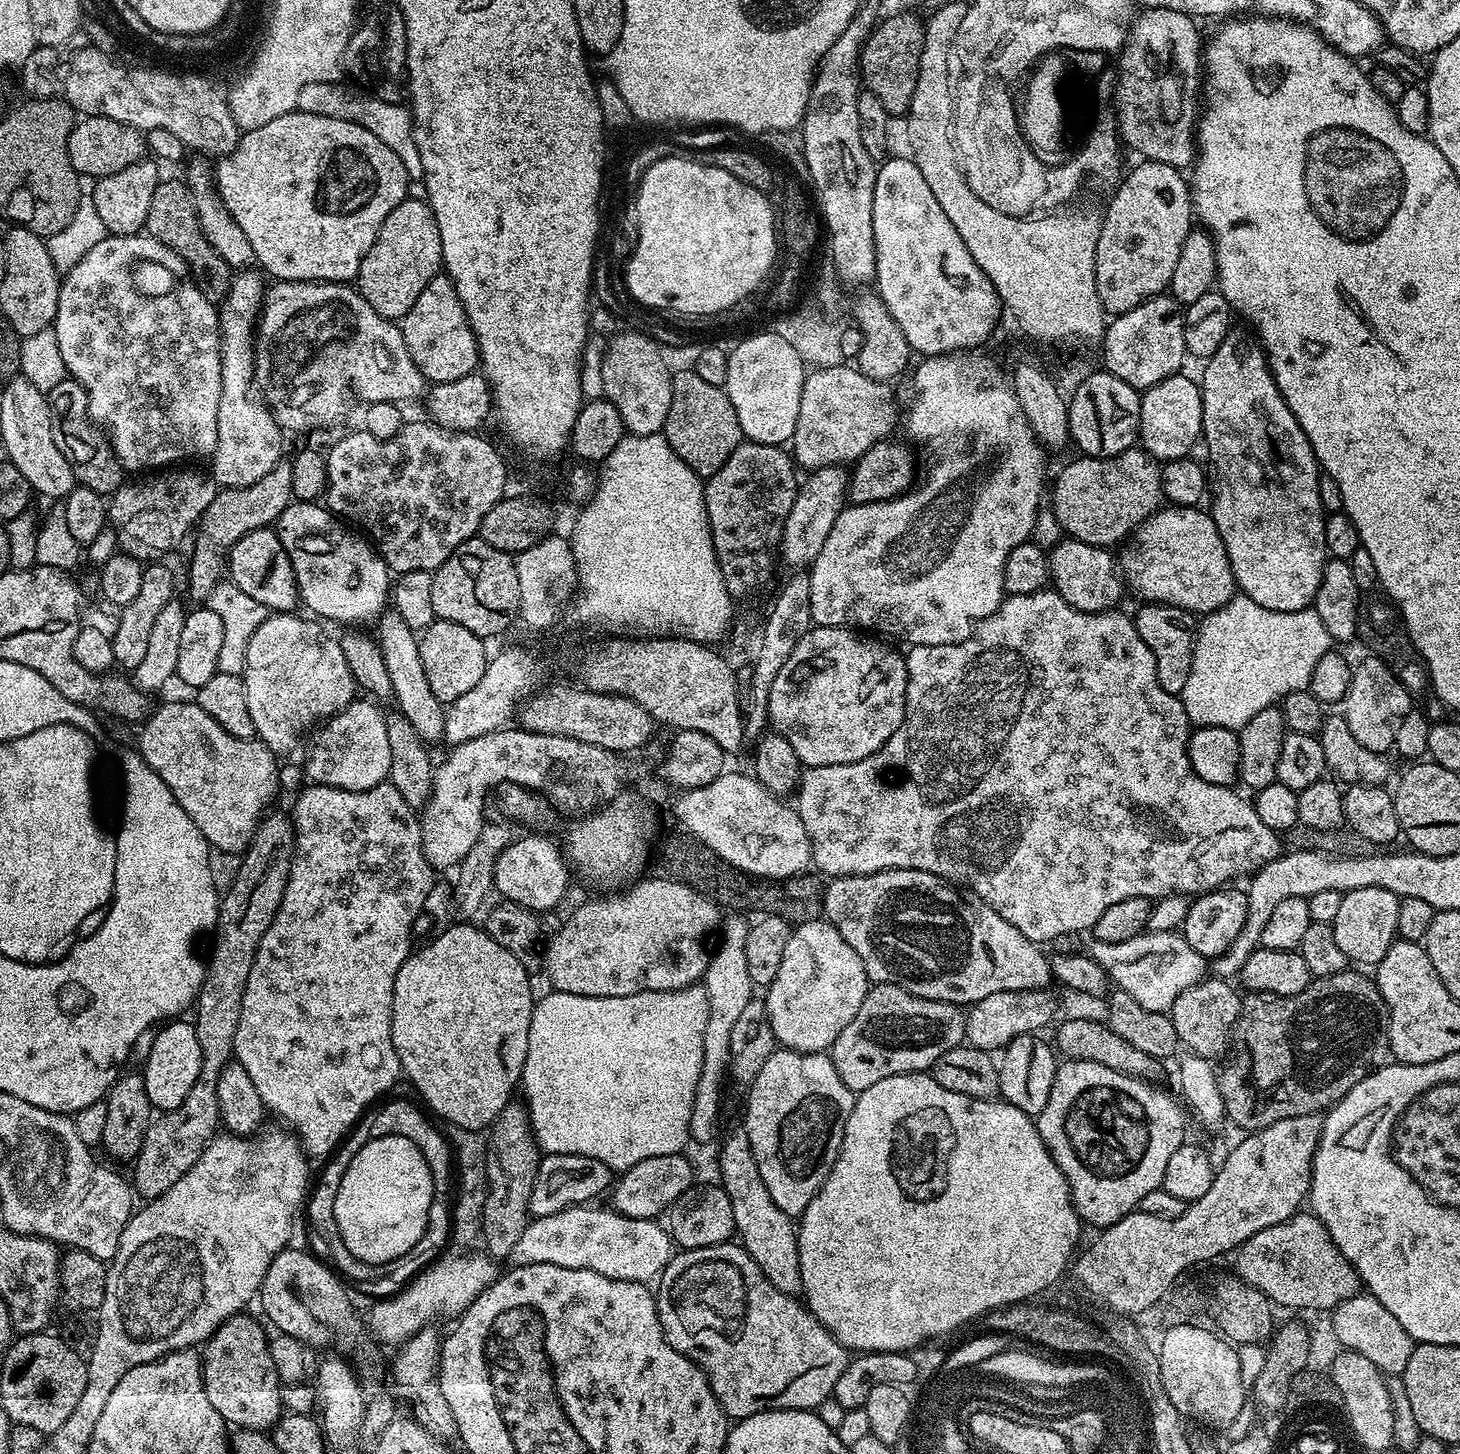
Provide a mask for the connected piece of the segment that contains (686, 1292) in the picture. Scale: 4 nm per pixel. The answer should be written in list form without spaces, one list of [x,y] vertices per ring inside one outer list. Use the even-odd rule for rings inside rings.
[[[729,1242],[727,1244],[715,1244],[705,1248],[690,1248],[680,1250],[668,1261],[663,1272],[658,1277],[658,1285],[654,1295],[656,1297],[656,1309],[660,1325],[664,1331],[666,1342],[674,1350],[678,1350],[686,1358],[690,1358],[706,1374],[714,1394],[718,1398],[720,1407],[724,1410],[724,1415],[733,1421],[744,1420],[748,1416],[753,1416],[759,1412],[767,1412],[769,1408],[802,1408],[805,1410],[819,1409],[820,1404],[825,1399],[831,1397],[834,1386],[838,1382],[838,1377],[842,1375],[842,1370],[846,1370],[850,1359],[849,1349],[840,1345],[834,1337],[824,1328],[816,1315],[808,1311],[807,1307],[796,1296],[782,1294],[782,1290],[774,1290],[774,1286],[758,1270],[758,1266],[750,1258],[750,1254],[739,1243]]]

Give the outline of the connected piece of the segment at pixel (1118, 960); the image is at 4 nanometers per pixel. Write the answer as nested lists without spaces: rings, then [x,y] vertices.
[[[1145,930],[1126,942],[1111,944],[1093,939],[1091,943],[1092,945],[1086,948],[1087,955],[1091,956],[1098,966],[1102,966],[1102,970],[1106,970],[1109,981],[1119,991],[1130,994],[1130,998],[1134,998],[1138,1006],[1146,1006],[1146,1010],[1167,1013],[1174,1006],[1178,994],[1182,994],[1182,990],[1190,990],[1190,986],[1194,986],[1209,975],[1209,961],[1202,954],[1198,954],[1198,950],[1194,950],[1179,931],[1149,932]]]

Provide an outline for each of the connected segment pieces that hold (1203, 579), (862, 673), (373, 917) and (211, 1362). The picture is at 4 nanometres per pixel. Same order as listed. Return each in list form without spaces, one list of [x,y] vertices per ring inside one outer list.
[[[1164,506],[1159,512],[1152,513],[1127,541],[1124,553],[1119,553],[1118,567],[1126,581],[1144,602],[1169,604],[1175,608],[1184,608],[1193,614],[1207,614],[1224,608],[1237,591],[1236,579],[1222,542],[1218,526],[1207,511],[1200,506]]]
[[[812,626],[794,646],[770,686],[766,716],[771,727],[781,732],[790,746],[794,746],[794,754],[798,754],[801,765],[817,768],[858,762],[874,755],[890,739],[894,730],[902,726],[908,665],[901,653],[899,656],[883,643],[887,644],[883,639],[861,634],[851,628]]]
[[[391,782],[361,792],[331,788],[325,784],[312,784],[297,798],[296,806],[290,810],[290,819],[296,829],[292,869],[274,922],[270,922],[270,930],[266,930],[258,946],[258,954],[254,958],[254,966],[246,982],[246,994],[242,998],[242,1014],[238,1018],[238,1030],[234,1038],[234,1060],[235,1063],[242,1065],[246,1074],[250,1074],[250,1082],[254,1082],[265,1109],[271,1115],[273,1112],[282,1123],[288,1124],[284,1126],[300,1141],[305,1153],[312,1158],[315,1156],[328,1158],[340,1147],[364,1113],[381,1099],[379,1096],[383,1092],[390,1091],[395,1086],[396,1079],[401,1079],[398,1054],[392,1041],[394,978],[398,978],[402,962],[406,962],[406,958],[413,951],[412,927],[415,926],[416,919],[421,919],[426,894],[430,894],[438,876],[424,853],[417,809],[409,806],[406,798],[402,798],[402,794],[394,790]]]
[[[248,1315],[232,1316],[222,1322],[222,1326],[218,1326],[216,1333],[203,1345],[204,1389],[206,1398],[210,1398],[210,1406],[218,1410],[225,1425],[233,1429],[249,1428],[264,1432],[275,1428],[280,1421],[282,1383],[270,1356],[270,1336],[264,1333],[265,1325]]]

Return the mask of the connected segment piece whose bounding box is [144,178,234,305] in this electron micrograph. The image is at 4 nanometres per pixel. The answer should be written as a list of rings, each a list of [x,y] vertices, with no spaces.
[[[161,179],[150,201],[150,214],[146,214],[144,228],[147,235],[162,242],[162,246],[170,246],[170,250],[174,250],[174,254],[180,256],[183,267],[186,266],[192,271],[191,283],[195,284],[197,290],[210,303],[219,305],[228,297],[234,275],[233,269],[221,258],[218,250],[214,250],[214,246],[206,242],[206,234],[202,232],[202,226],[198,222],[196,201],[192,199],[192,192],[183,179]]]

